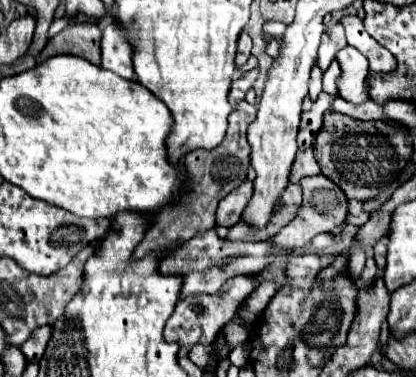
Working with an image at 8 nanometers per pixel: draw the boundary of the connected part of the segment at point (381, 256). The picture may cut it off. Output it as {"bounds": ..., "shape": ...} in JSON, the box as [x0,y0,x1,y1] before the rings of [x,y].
{"bounds":[373,236,389,270],"shape":[[[383,236],[377,244],[375,244],[375,248],[373,248],[373,256],[375,256],[375,262],[377,262],[377,266],[383,270],[385,268],[385,262],[387,262],[387,244],[389,244],[389,236]]]}

